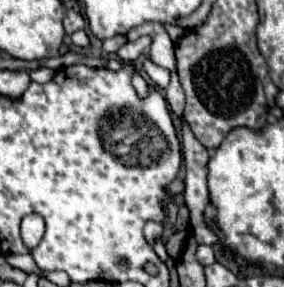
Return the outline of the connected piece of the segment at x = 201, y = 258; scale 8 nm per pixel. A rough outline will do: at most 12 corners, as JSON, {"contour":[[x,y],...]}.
{"contour":[[198,244],[196,260],[202,266],[214,264],[214,252],[206,244]]}

